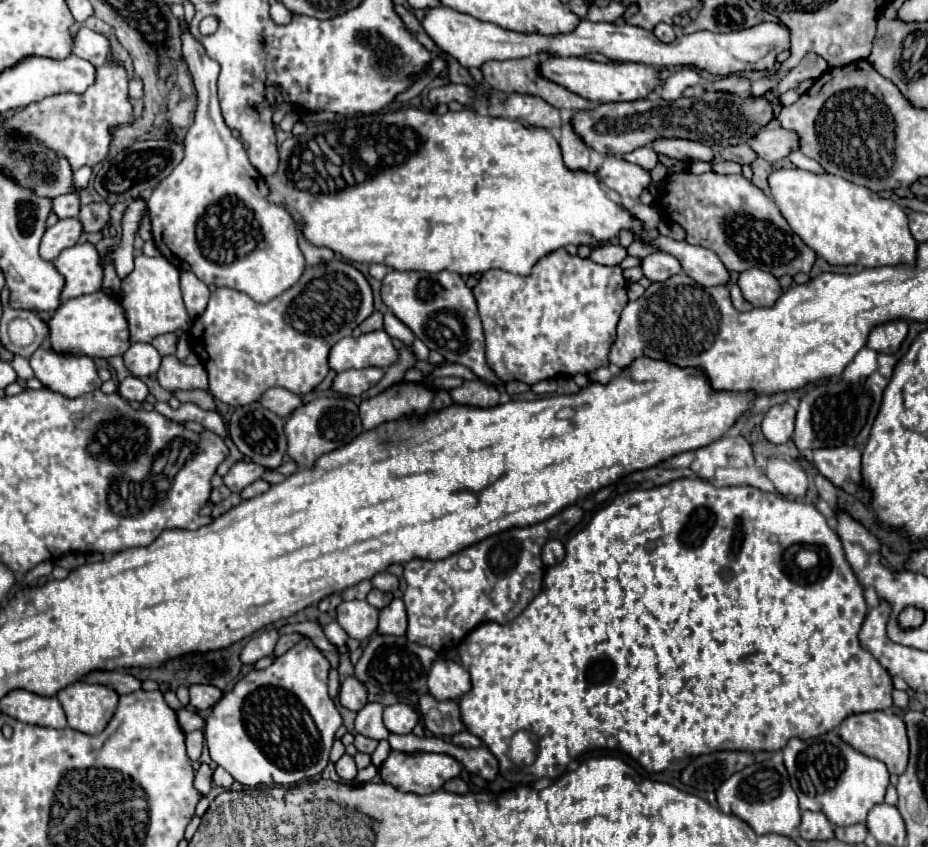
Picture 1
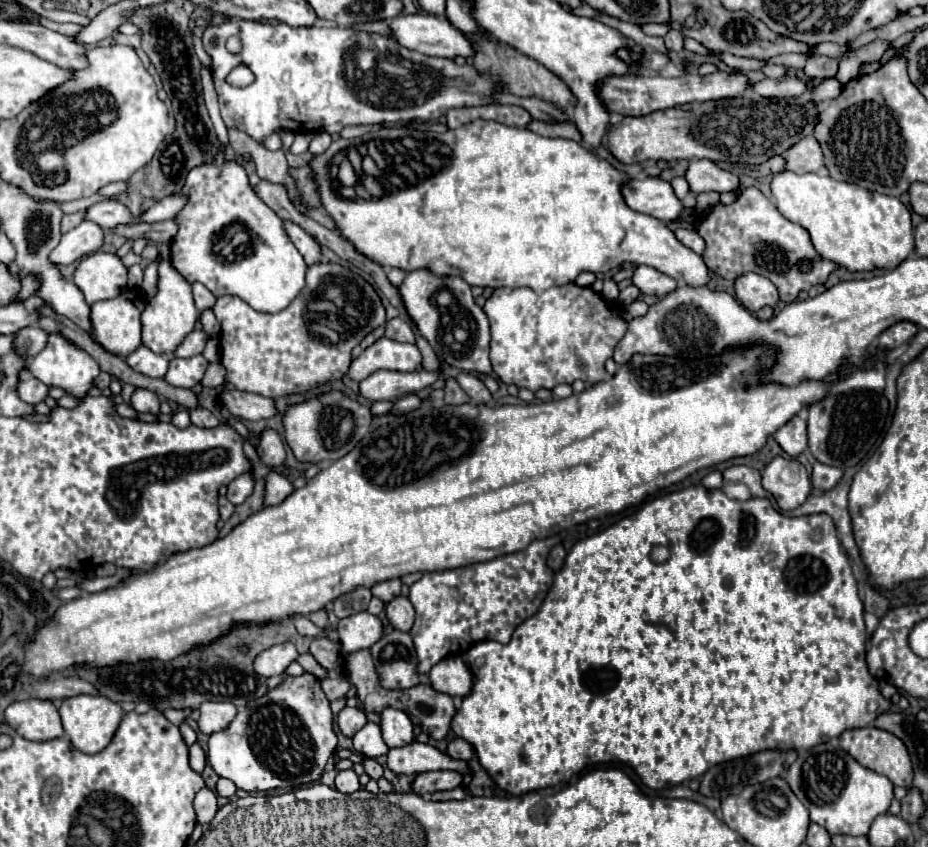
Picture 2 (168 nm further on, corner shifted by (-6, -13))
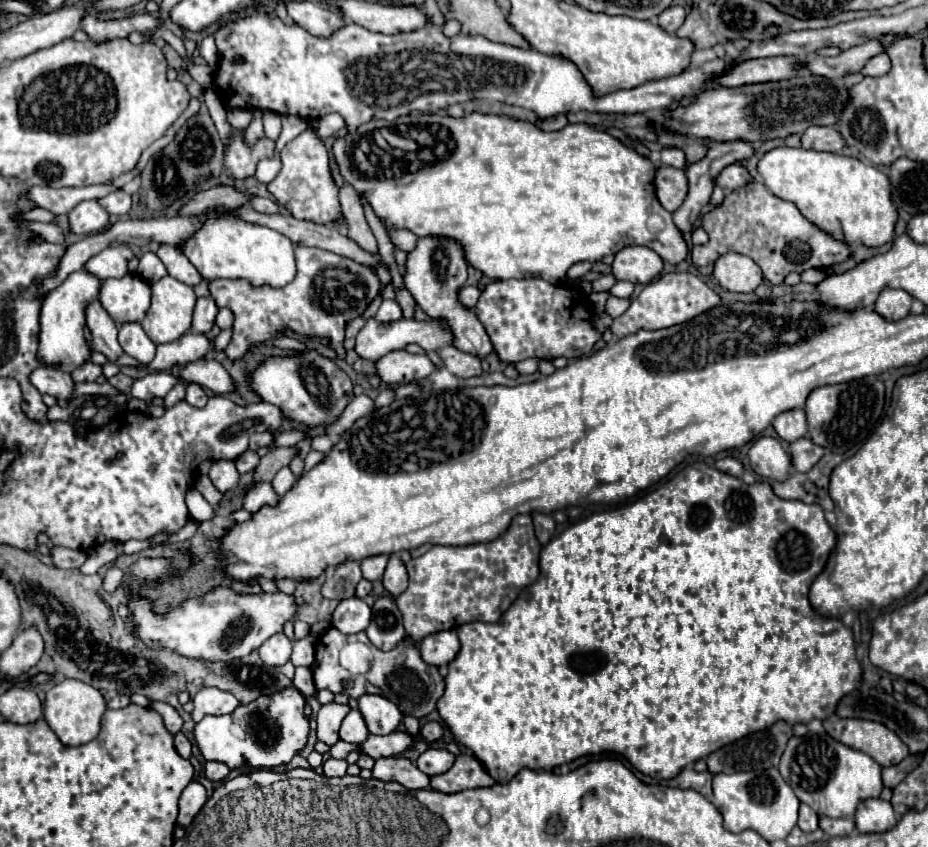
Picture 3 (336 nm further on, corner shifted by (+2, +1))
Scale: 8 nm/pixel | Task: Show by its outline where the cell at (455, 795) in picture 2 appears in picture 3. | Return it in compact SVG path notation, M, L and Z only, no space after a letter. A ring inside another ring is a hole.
M389 756L375 760L373 778L383 782L399 782L409 790L429 788L429 776L419 772L419 768L405 756Z

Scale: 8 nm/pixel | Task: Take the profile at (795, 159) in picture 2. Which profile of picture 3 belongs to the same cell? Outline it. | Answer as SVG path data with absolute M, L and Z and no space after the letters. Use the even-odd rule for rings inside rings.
M811 126L803 132L803 148L819 152L839 152L845 148L843 136L833 126Z

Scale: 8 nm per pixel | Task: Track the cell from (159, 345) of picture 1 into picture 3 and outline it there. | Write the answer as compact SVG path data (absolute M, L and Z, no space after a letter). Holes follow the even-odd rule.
M199 298L197 300L197 306L195 306L195 314L193 314L193 326L191 330L193 332L209 332L215 324L215 316L217 316L219 308L217 304L213 302L213 298Z

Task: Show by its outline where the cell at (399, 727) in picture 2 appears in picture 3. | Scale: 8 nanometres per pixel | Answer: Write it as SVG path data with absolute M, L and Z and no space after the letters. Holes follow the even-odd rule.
M373 694L361 696L357 700L357 708L365 718L367 730L371 734L391 734L403 718L399 708L395 708L395 704L391 704L391 700L383 696L373 696Z

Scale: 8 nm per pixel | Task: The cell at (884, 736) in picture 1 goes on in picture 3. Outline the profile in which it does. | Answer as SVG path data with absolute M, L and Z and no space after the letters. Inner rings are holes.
M829 716L823 726L831 738L869 754L879 766L895 766L909 756L909 748L901 738L879 722Z

